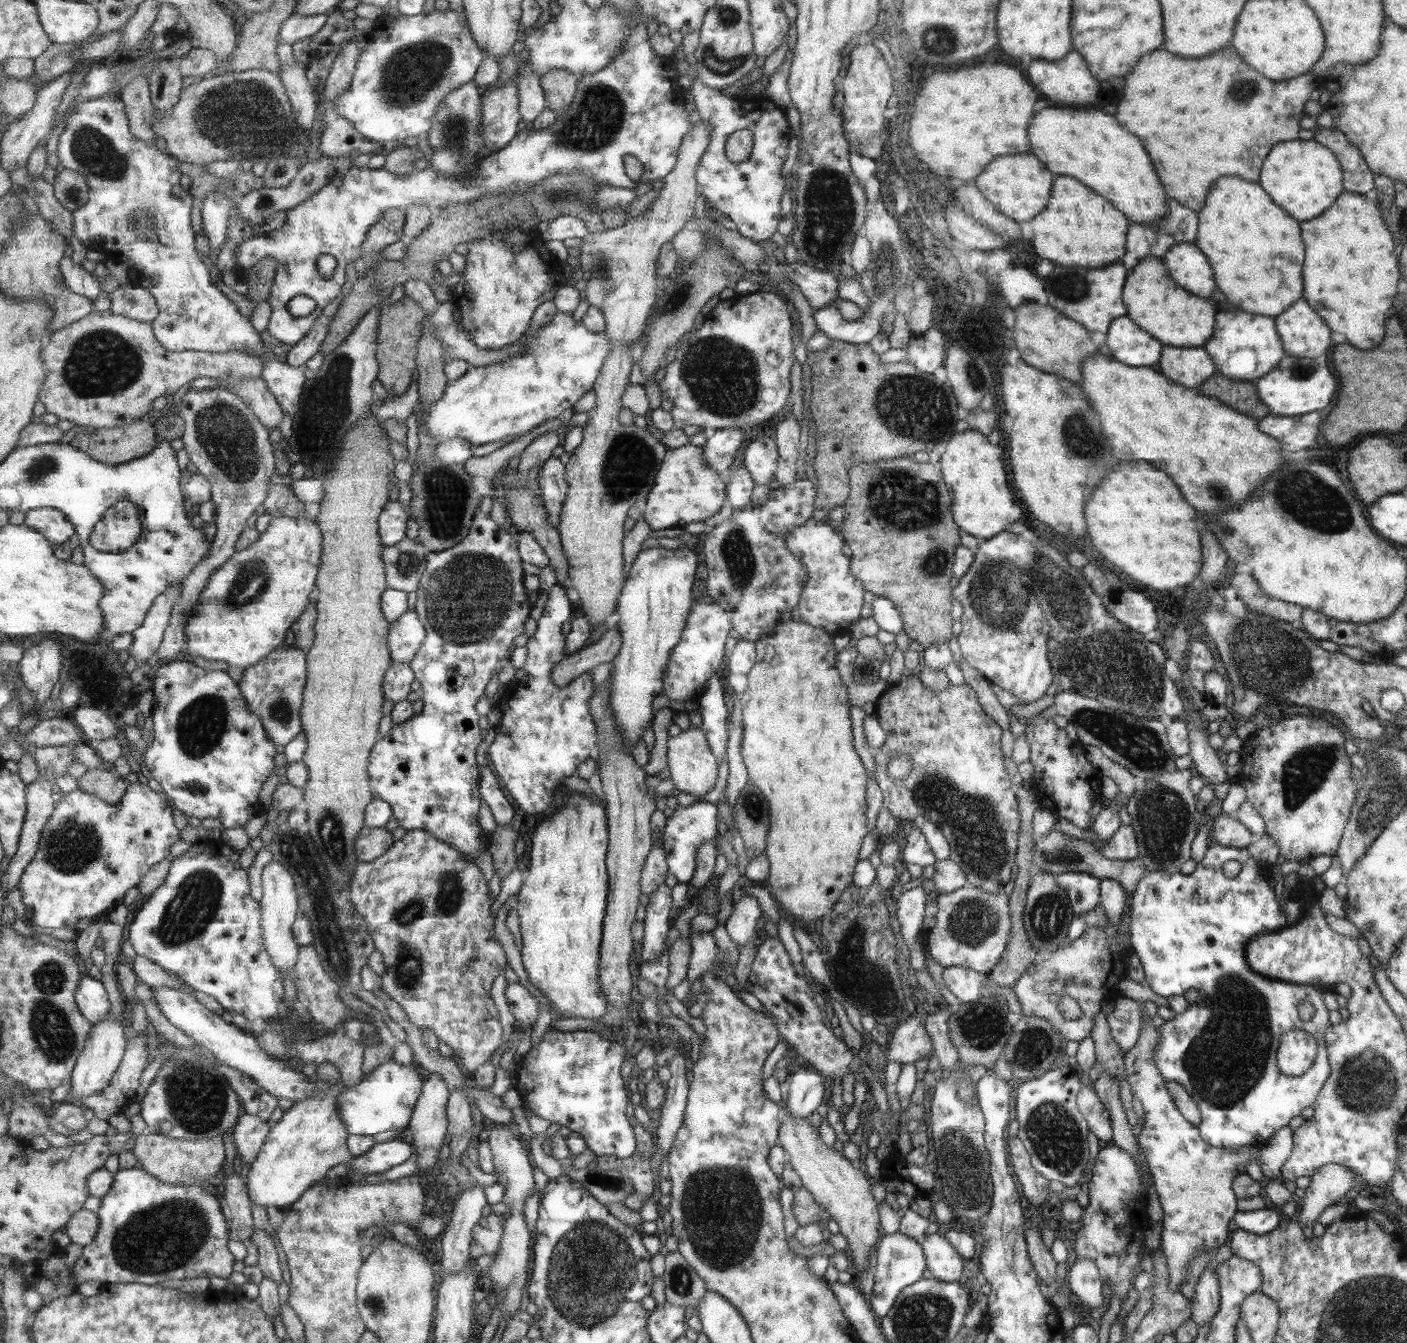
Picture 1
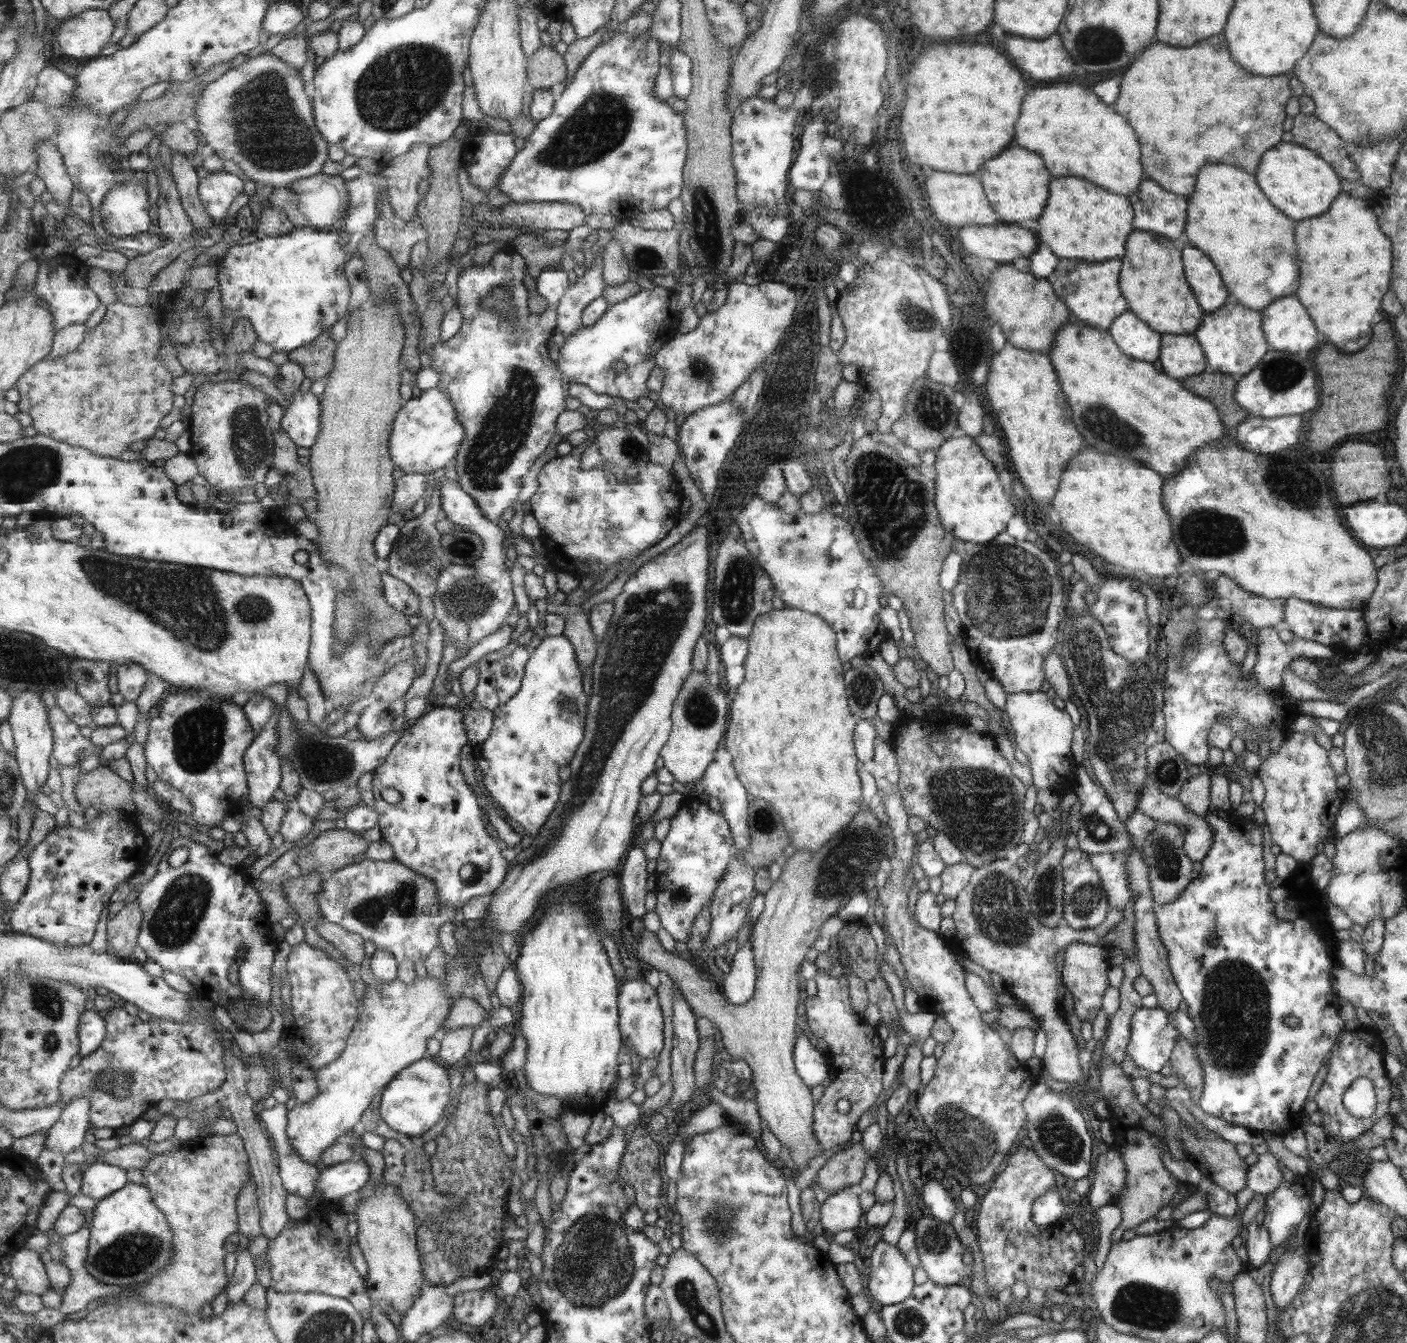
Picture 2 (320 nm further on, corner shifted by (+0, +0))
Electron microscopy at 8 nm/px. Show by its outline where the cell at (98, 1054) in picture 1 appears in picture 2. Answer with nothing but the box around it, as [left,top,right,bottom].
[46,1098,92,1155]

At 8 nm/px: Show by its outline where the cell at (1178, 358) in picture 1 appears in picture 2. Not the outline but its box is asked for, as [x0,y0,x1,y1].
[1158,334,1208,380]

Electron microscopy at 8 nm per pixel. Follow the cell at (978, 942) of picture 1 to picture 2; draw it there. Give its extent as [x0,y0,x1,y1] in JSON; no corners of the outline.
[950,858,1124,1082]

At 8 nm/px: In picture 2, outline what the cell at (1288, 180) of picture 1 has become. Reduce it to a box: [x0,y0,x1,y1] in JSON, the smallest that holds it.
[1255,142,1339,220]

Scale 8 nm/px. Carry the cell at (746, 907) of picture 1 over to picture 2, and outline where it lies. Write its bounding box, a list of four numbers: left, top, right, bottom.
[723,942,756,1006]

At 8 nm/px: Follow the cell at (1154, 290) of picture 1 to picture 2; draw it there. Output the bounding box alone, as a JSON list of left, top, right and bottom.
[1119,230,1201,334]

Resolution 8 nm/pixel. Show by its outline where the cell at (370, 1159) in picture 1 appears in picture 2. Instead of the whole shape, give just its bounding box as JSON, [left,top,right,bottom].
[316,1158,369,1203]

